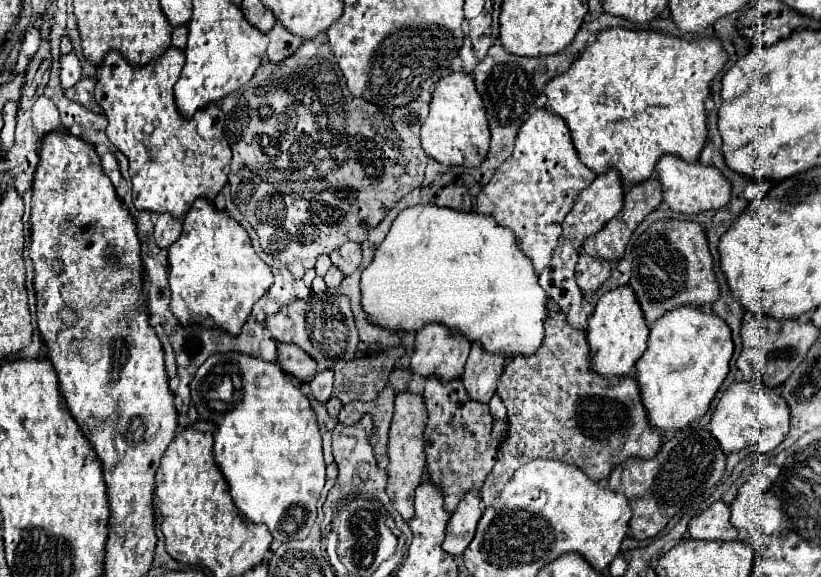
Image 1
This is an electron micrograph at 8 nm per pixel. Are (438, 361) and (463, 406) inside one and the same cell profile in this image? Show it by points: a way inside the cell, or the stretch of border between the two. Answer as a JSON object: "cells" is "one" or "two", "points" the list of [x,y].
{"cells":"two","points":[[426,379],[436,377],[438,380],[440,380],[440,382],[443,383],[461,379]]}

